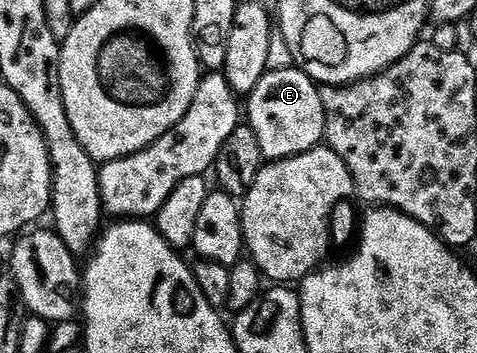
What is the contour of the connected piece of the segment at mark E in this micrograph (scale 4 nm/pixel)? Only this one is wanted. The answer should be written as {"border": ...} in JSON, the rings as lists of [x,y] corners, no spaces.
{"border":[[[295,66],[267,71],[246,99],[246,123],[258,137],[265,160],[289,159],[321,146],[324,138],[324,106],[320,87]]]}

